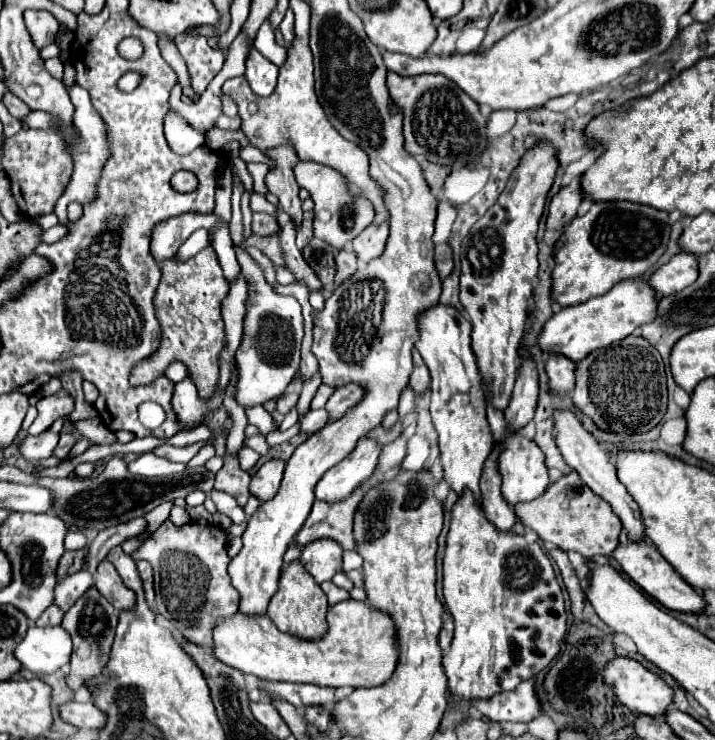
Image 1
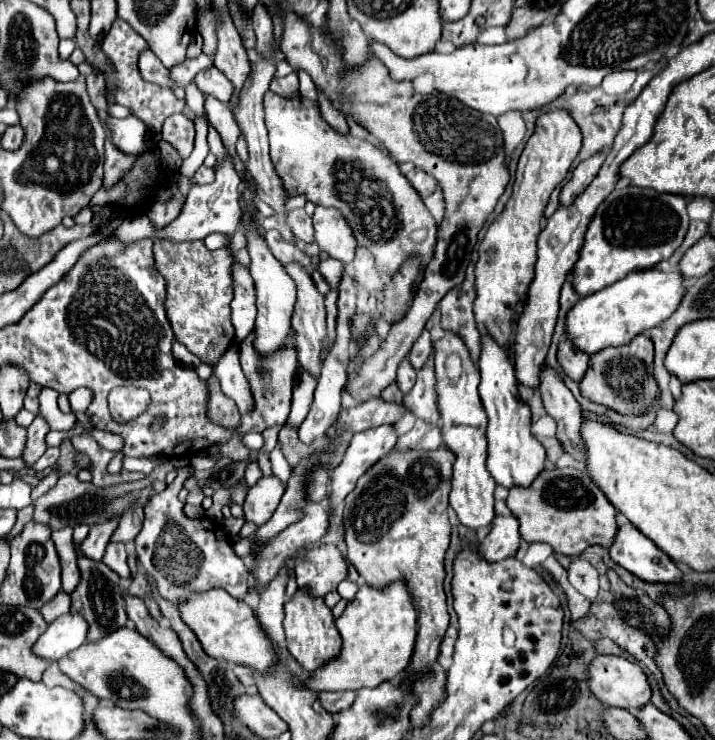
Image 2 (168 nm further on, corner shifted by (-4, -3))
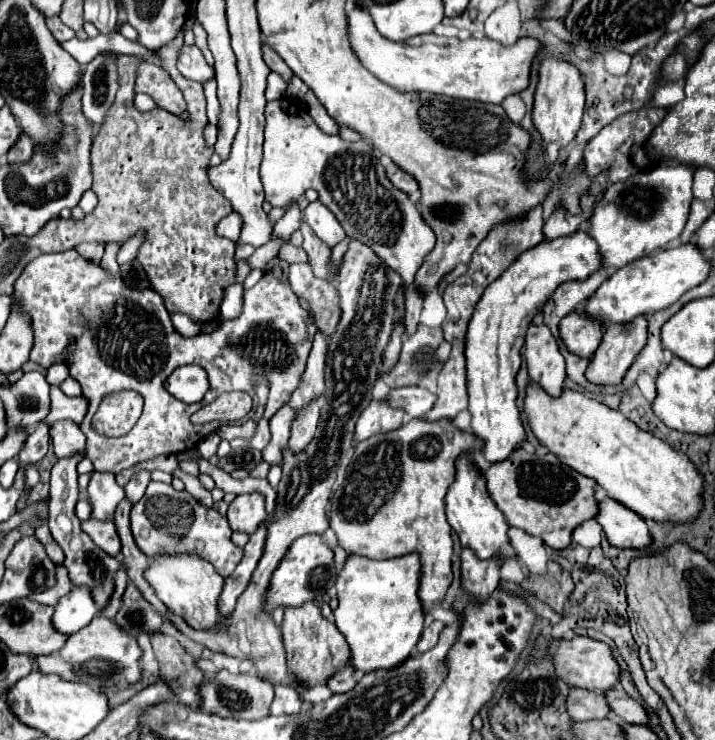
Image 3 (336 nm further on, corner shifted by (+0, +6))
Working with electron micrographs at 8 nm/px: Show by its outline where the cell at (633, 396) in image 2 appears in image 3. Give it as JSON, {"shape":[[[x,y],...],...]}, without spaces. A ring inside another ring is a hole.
{"shape":[[[638,316],[630,324],[606,326],[602,342],[586,368],[586,378],[600,386],[620,386],[628,368],[646,346],[646,318]]]}

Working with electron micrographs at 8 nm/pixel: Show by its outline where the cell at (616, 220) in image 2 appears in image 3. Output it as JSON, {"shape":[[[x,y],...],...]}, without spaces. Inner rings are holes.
{"shape":[[[658,164],[648,172],[640,172],[640,176],[608,186],[594,206],[588,228],[588,234],[598,244],[604,268],[622,268],[640,256],[662,250],[682,234],[692,202],[692,172],[684,164]]]}

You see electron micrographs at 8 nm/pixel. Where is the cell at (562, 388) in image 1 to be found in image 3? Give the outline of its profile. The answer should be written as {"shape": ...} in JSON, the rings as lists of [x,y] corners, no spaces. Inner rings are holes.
{"shape":[[[572,312],[560,322],[560,340],[568,352],[590,358],[602,340],[602,324],[584,316],[584,312]]]}

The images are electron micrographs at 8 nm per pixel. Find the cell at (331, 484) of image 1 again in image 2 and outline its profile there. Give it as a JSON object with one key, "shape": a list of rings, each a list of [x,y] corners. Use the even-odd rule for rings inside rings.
{"shape":[[[380,425],[380,427],[376,427],[376,429],[368,429],[368,431],[362,431],[362,433],[354,433],[354,435],[352,435],[352,441],[350,441],[346,453],[344,453],[342,463],[340,463],[338,467],[332,469],[332,473],[330,473],[330,479],[332,479],[332,491],[330,491],[330,509],[332,509],[332,519],[330,519],[330,523],[338,526],[341,536],[344,534],[344,529],[343,518],[338,515],[340,501],[344,501],[344,497],[346,497],[346,495],[356,487],[358,477],[364,475],[368,467],[372,467],[380,457],[388,455],[390,449],[394,449],[396,439],[398,439],[398,435],[396,435],[394,425]]]}

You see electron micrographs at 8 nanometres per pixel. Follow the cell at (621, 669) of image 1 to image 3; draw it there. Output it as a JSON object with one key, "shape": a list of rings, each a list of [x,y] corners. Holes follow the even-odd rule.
{"shape":[[[576,636],[574,640],[556,640],[548,648],[548,656],[552,656],[556,662],[558,678],[562,678],[566,684],[572,684],[574,688],[608,692],[608,688],[614,688],[620,682],[620,668],[612,656],[610,646],[604,642],[592,640],[588,636]],[[578,684],[598,684],[598,686],[578,686]]]}

